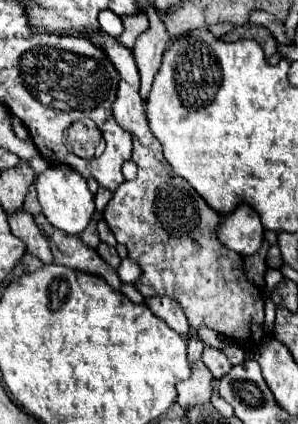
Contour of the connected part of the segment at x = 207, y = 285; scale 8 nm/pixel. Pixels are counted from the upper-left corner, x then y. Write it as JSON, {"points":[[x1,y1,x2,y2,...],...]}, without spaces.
{"points":[[103,29,87,35,95,37,119,73,113,115,117,123,133,137,131,159,137,163,137,177,123,183,113,193,103,217,115,239,129,249,129,257,143,269,135,287,143,297,167,295,179,301,191,329,199,329,203,323,233,341,235,329,245,329,245,341,261,341,265,337,263,297,259,289,245,277,243,257,227,249,217,239,215,227,219,225,219,213,211,209,183,177,175,175,163,157,161,145,147,125,143,99,139,95,139,71,133,53,117,39,109,37]]}

